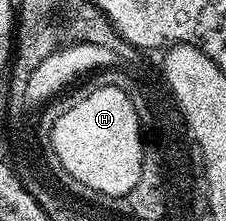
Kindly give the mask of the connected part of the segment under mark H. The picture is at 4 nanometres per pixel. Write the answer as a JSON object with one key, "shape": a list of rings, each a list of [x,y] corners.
{"shape":[[[118,84],[100,86],[96,92],[85,93],[75,106],[68,108],[68,112],[56,120],[48,146],[54,149],[63,171],[111,200],[125,199],[138,186],[143,153],[142,126],[136,108]]]}

